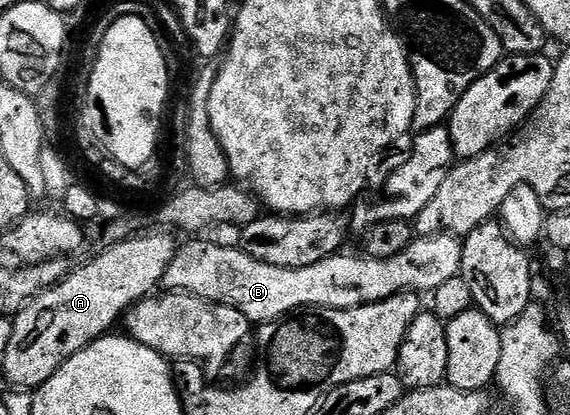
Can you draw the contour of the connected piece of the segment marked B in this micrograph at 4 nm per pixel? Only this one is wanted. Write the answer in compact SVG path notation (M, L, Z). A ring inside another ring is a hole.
M444 233L423 235L414 238L413 243L407 245L401 253L395 253L395 257L370 259L360 254L357 256L338 253L315 265L307 265L303 269L279 269L279 265L263 265L263 261L255 261L255 257L247 257L247 253L243 253L240 247L219 249L219 245L198 241L198 243L189 243L186 247L184 244L178 250L171 265L167 265L164 286L173 293L197 295L212 303L239 309L239 313L243 313L243 317L247 317L250 324L260 325L274 323L275 320L284 319L286 315L292 315L306 307L351 309L406 293L422 293L421 291L432 293L435 289L439 289L439 285L460 276L461 245L462 240L456 235Z

